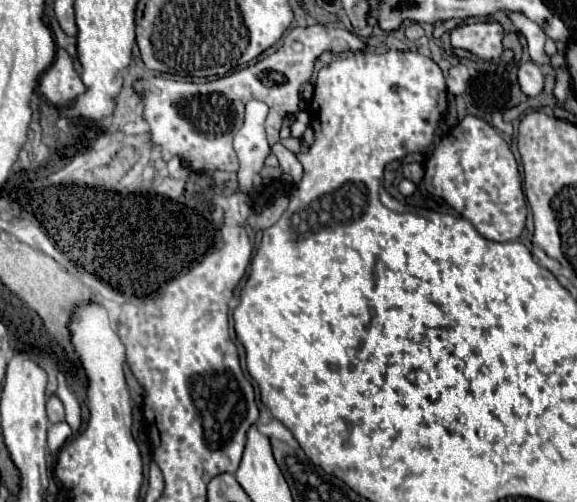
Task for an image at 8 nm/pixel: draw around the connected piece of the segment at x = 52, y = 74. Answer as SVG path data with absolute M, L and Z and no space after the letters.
M64 49L58 51L52 67L42 73L40 91L54 107L60 107L60 103L68 103L72 95L80 95L80 91L84 91L80 75L74 71L72 59Z

